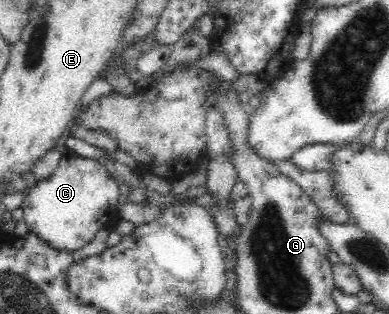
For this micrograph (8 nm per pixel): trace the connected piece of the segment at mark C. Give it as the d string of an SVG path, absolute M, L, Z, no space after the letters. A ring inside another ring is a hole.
M67 149L60 160L60 164L57 166L57 169L47 178L42 180L37 180L36 184L33 187L30 187L24 191L24 199L22 201L22 208L24 211L24 220L29 228L30 232L35 233L37 237L43 242L45 245L56 249L57 251L77 251L77 249L81 249L81 247L85 247L91 239L95 237L95 234L100 229L108 229L111 228L115 223L116 219L118 219L118 205L120 204L117 200L119 197L119 188L117 182L112 179L110 176L107 176L106 168L101 165L99 160L97 159L86 159L81 156L78 156L75 152Z

